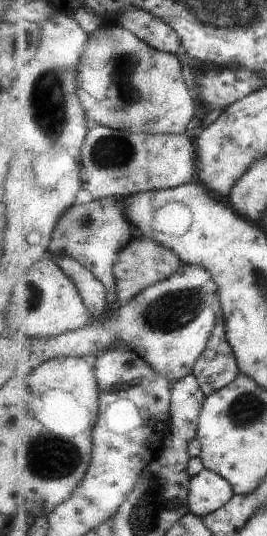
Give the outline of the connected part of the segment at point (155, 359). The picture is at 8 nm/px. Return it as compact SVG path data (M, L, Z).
M185 264L172 277L152 285L120 308L118 344L126 345L148 361L172 383L194 373L196 361L208 347L221 312L220 286L212 272L202 266Z

